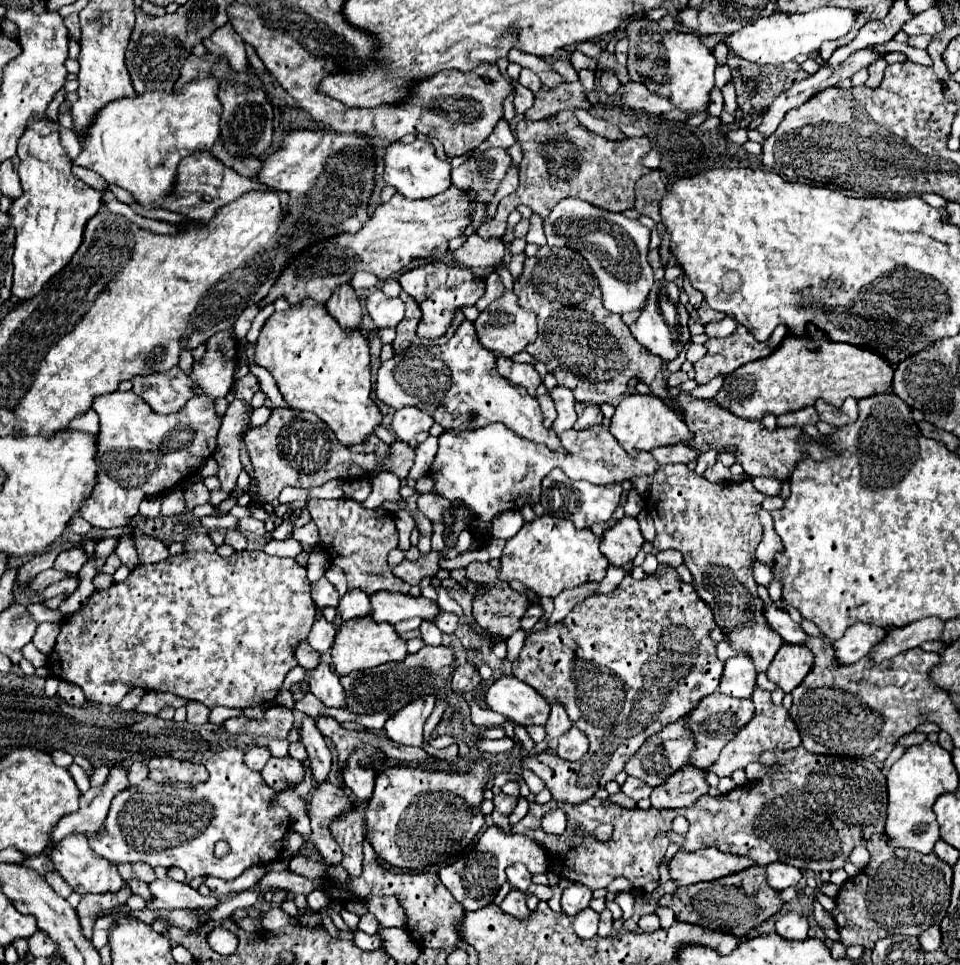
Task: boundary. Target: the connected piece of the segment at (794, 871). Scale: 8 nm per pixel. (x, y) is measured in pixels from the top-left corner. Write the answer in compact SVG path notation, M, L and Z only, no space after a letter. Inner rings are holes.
M771 863L767 865L767 883L779 891L787 889L787 887L793 887L801 881L801 869L797 867L791 867L787 863Z

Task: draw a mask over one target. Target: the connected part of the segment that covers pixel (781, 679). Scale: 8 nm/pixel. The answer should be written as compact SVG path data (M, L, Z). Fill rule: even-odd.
M783 643L767 669L767 677L775 685L779 685L785 693L791 693L811 671L811 665L813 653L809 649L805 649L803 645Z

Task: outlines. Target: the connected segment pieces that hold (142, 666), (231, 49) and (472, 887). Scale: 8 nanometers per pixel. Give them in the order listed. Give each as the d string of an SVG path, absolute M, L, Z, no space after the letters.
M249 549L235 551L231 557L221 557L217 553L189 553L189 551L185 551L181 555L167 557L159 563L137 565L123 583L113 583L105 591L95 591L83 609L79 609L77 613L73 613L71 617L67 617L63 621L55 649L47 657L47 667L51 669L51 673L57 679L63 679L63 681L69 681L69 683L75 683L77 687L81 687L89 701L109 705L109 707L117 707L119 701L125 697L125 693L131 691L133 687L143 687L147 691L165 691L165 693L173 693L173 695L183 697L183 699L201 701L209 709L213 709L217 705L241 707L241 709L255 707L255 705L261 705L265 701L275 699L275 695L279 693L279 689L283 685L285 675L297 665L297 661L293 657L293 649L299 641L307 639L311 625L315 621L315 603L311 599L309 585L311 583L307 579L307 569L303 565L299 565L295 559L271 557L263 551L249 551Z
M227 25L227 29L219 29L219 33L213 33L207 41L203 41L203 45L209 49L209 53L225 57L233 71L251 71L245 43L231 25Z
M491 825L491 827L487 827L487 831L483 831L479 835L477 843L473 845L473 849L465 857L461 857L453 865L447 865L439 871L439 879L467 911L477 911L493 901L499 887L507 881L505 869L517 861L529 863L529 871L533 875L545 873L547 865L549 865L547 853L543 851L543 847L539 843L531 841L531 837L521 835L521 833L507 833L501 827Z

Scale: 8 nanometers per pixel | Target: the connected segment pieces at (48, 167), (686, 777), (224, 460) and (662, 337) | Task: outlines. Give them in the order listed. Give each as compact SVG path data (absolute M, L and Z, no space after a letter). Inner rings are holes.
M41 117L27 125L27 133L19 139L17 155L21 159L23 195L13 201L9 217L15 229L13 295L21 301L35 297L71 261L83 243L87 221L101 209L101 193L73 177L73 163L59 143L57 127L55 121Z
M689 765L687 769L681 769L671 779L667 779L665 785L655 787L651 793L651 803L657 809L689 807L707 791L709 785L705 781L705 771Z
M235 399L223 417L219 437L217 437L217 449L215 449L217 453L213 453L213 457L219 463L217 477L221 481L221 491L211 493L213 505L219 505L221 501L227 499L227 495L235 487L239 473L243 471L243 465L239 459L239 439L243 429L249 427L251 423L251 413L253 413L253 407L249 403L245 403L243 399Z
M657 281L647 297L647 305L643 307L643 313L639 315L639 323L635 321L631 325L631 333L635 335L637 341L649 341L653 339L653 353L663 357L665 361L671 361L677 357L677 353L681 351L681 347L689 341L689 333L685 329L685 325L679 327L679 321L675 321L675 325L667 325L663 315L661 315L661 309L659 309L659 301L661 299L671 299L671 303L675 305L677 309L677 317L683 317L681 321L687 323L685 319L685 313L681 309L681 303L679 303L679 289L661 289L659 283L669 283L669 281ZM679 329L683 329L679 333Z

